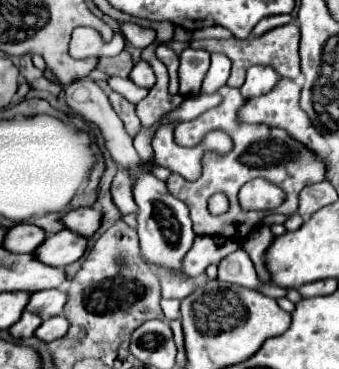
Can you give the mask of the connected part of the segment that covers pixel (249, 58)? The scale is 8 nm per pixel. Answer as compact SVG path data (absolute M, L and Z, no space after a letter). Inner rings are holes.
M295 23L277 27L267 31L261 37L251 37L251 39L205 39L205 41L195 41L197 49L205 49L209 53L223 53L231 59L233 67L231 67L231 77L227 81L227 85L231 87L241 87L247 69L253 65L273 65L283 77L287 79L297 79L301 69L299 69L299 27Z

